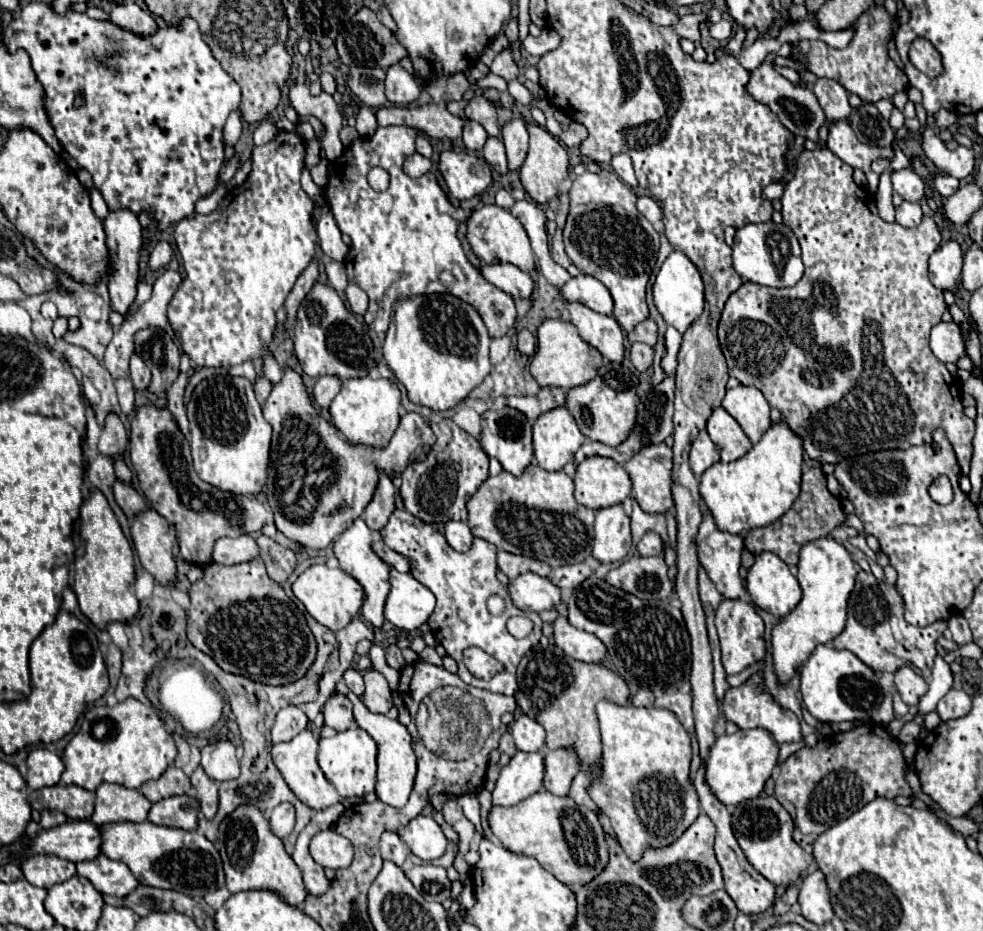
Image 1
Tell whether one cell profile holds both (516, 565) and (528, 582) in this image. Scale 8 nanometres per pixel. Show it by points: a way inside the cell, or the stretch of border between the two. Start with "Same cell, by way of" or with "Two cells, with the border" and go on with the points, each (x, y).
Two cells, with the border (510, 579), (517, 578), (518, 576), (520, 576), (520, 574), (525, 574), (526, 572), (533, 572), (534, 574), (538, 574), (538, 576), (549, 577)

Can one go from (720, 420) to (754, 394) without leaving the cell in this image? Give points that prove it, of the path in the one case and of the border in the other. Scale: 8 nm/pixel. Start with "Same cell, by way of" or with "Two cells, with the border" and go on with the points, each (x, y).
Two cells, with the border (721, 407), (724, 407), (724, 410), (740, 424), (753, 445)

